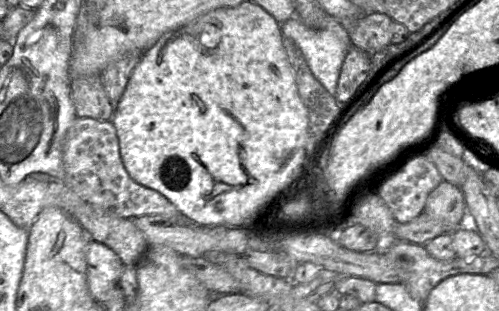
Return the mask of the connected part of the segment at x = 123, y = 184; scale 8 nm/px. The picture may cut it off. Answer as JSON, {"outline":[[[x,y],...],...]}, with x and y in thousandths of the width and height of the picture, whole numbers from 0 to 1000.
{"outline":[[[152,376],[130,441],[126,531],[130,598],[198,688],[259,707],[289,691],[323,691],[347,714],[387,720],[331,630],[261,569],[244,524],[238,447],[222,389]]]}

